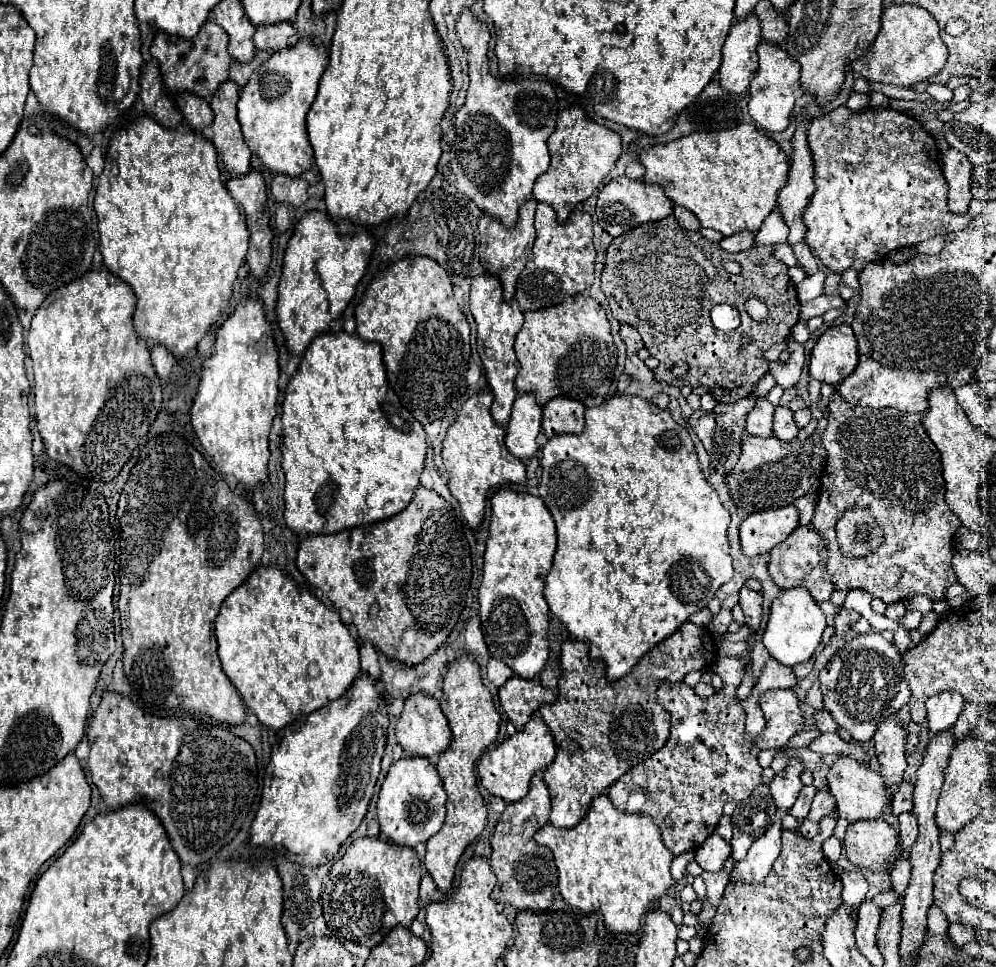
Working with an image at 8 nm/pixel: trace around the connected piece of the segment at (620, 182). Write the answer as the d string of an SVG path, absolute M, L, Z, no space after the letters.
M625 175L613 179L611 183L607 183L603 187L603 191L599 193L599 199L597 199L597 207L595 207L597 223L611 237L619 237L619 235L631 231L633 227L637 227L641 223L665 219L671 213L673 213L673 203L659 185L655 185L655 183L651 185L651 183L645 183L645 181L635 181L635 179L629 179Z

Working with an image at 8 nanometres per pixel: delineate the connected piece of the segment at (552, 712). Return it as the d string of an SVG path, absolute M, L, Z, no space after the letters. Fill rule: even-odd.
M685 621L673 635L645 653L625 677L607 681L605 663L589 659L589 645L583 641L565 641L561 645L563 673L557 701L539 709L557 743L553 763L543 769L551 793L549 821L555 827L575 827L597 795L607 793L611 783L667 743L671 715L657 701L661 681L683 683L687 673L701 671L715 655L717 645L711 631Z

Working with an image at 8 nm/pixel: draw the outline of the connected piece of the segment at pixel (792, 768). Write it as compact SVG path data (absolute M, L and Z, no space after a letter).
M791 755L787 767L783 771L775 773L769 789L771 789L771 795L775 799L777 809L789 811L789 807L797 801L797 795L803 787L803 783L801 783L801 773L803 771L805 771L805 765L801 763L801 759Z

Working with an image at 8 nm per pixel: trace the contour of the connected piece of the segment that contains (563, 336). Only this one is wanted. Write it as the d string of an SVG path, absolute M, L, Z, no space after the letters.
M583 293L575 297L567 297L563 303L555 307L525 311L525 325L517 333L515 351L521 365L521 371L517 373L517 379L515 379L515 389L521 393L533 391L541 407L553 397L569 397L569 399L581 401L587 407L593 405L589 403L591 399L607 397L613 381L613 371L617 367L617 345L613 343L613 337L611 337L611 323L607 319L607 313L599 301Z

